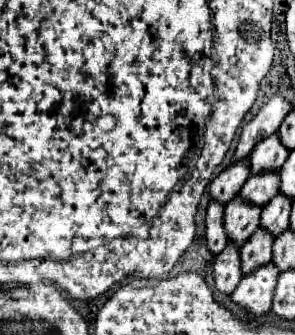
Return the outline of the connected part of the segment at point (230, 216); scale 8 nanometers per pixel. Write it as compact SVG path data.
M236 195L224 209L224 231L228 233L228 241L242 247L248 237L258 229L260 225L260 207L256 205L244 205L240 197Z

